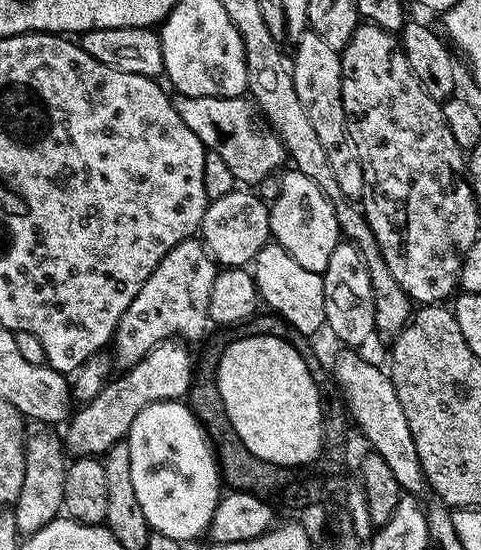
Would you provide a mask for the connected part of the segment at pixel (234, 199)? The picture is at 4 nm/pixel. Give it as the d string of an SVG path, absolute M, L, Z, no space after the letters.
M233 189L226 193L226 197L211 200L204 210L204 220L200 222L198 235L205 251L221 268L247 268L257 253L270 242L269 204L248 191L251 190Z

